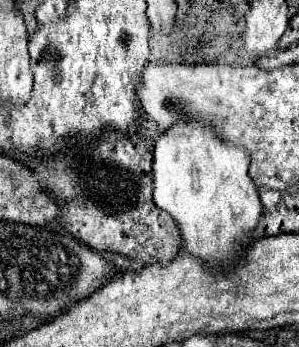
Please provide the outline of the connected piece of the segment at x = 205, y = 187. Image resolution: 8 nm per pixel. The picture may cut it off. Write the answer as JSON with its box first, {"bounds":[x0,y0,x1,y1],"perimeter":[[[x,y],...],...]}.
{"bounds":[154,120,262,268],"perimeter":[[[196,120],[174,124],[154,144],[154,204],[176,220],[184,248],[214,268],[226,266],[242,252],[262,214],[248,166],[250,156],[242,146],[226,144],[214,128]]]}

